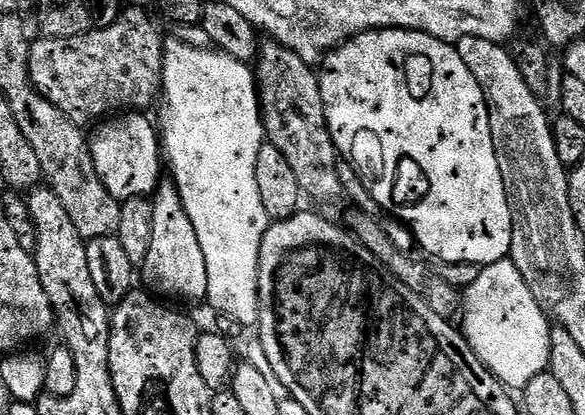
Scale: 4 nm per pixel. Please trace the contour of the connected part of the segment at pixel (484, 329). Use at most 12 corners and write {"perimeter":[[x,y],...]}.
{"perimeter":[[485,264],[462,331],[505,388],[548,367],[549,313],[518,266]]}

